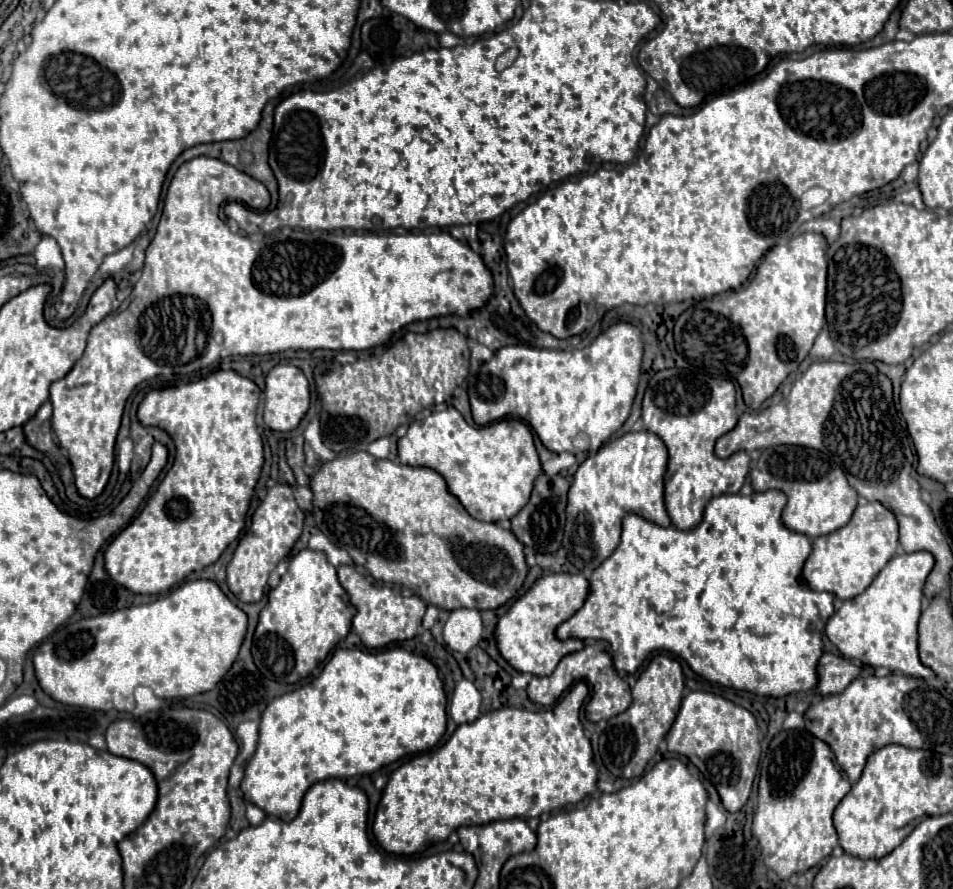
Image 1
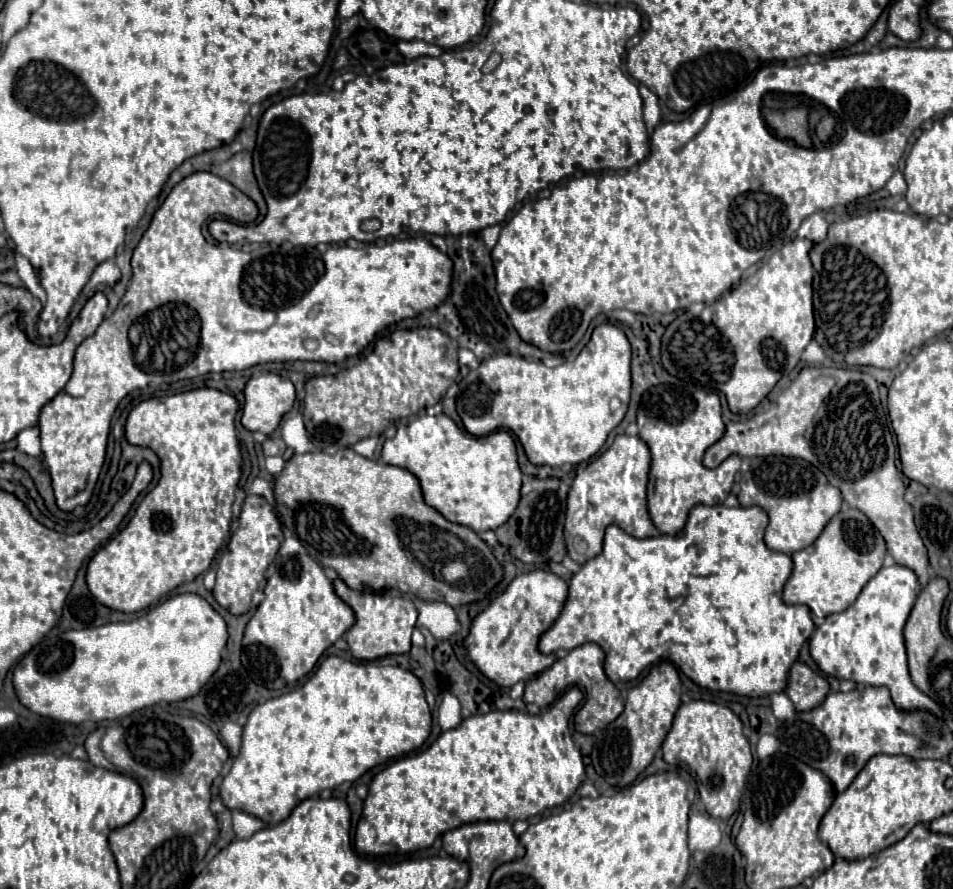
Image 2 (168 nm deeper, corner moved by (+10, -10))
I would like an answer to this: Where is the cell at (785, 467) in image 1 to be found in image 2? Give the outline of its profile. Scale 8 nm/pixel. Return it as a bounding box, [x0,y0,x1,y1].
[737,456,841,554]

